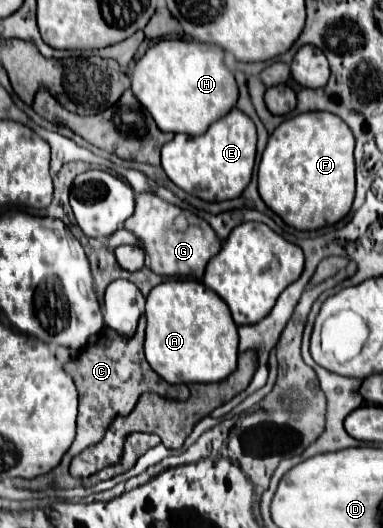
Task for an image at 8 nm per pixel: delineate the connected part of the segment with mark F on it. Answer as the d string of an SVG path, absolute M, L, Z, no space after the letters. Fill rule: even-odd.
M305 112L285 120L269 136L259 162L259 194L263 202L297 230L317 230L339 222L355 196L355 138L351 130L329 112Z

